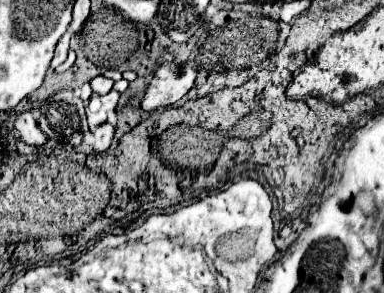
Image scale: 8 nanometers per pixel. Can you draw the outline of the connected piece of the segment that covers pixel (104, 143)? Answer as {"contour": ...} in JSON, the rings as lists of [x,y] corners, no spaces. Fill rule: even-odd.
{"contour":[[[104,123],[104,125],[96,127],[92,151],[94,151],[94,153],[104,153],[104,151],[108,151],[108,147],[110,147],[110,143],[112,143],[112,137],[114,137],[114,127],[112,127],[110,123]]]}

